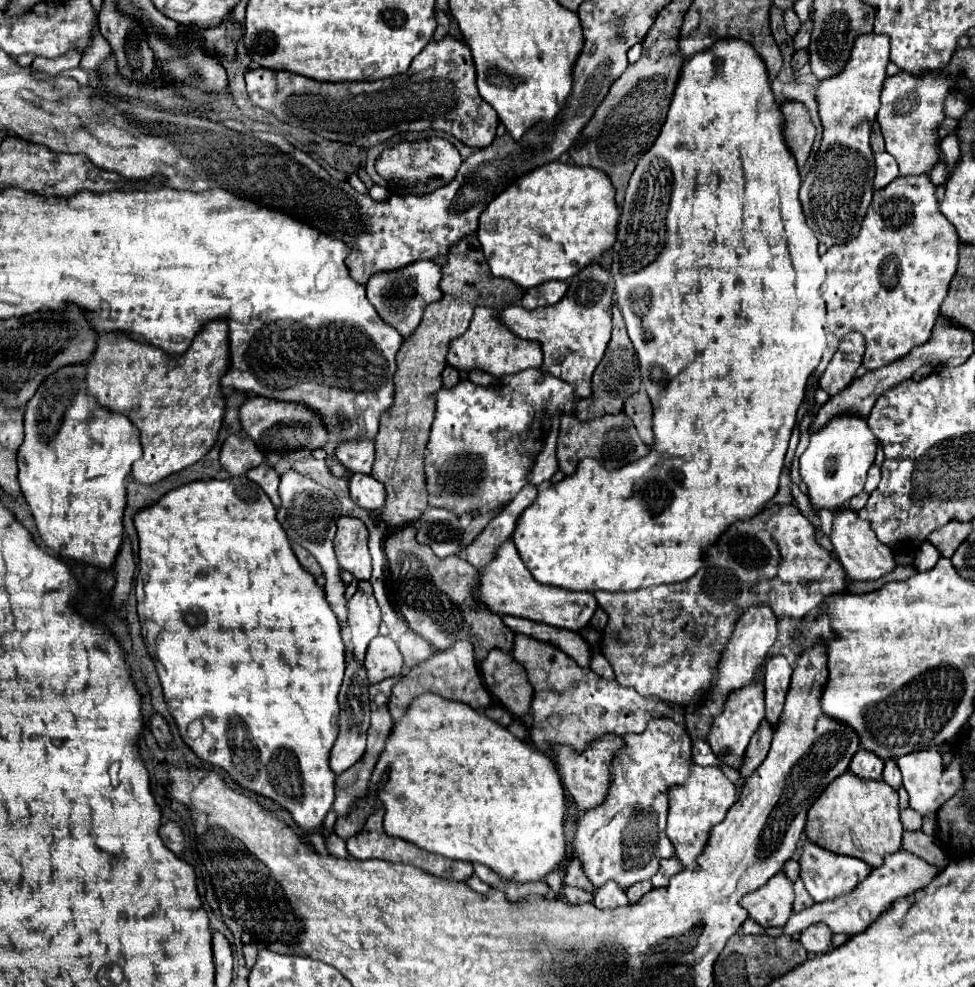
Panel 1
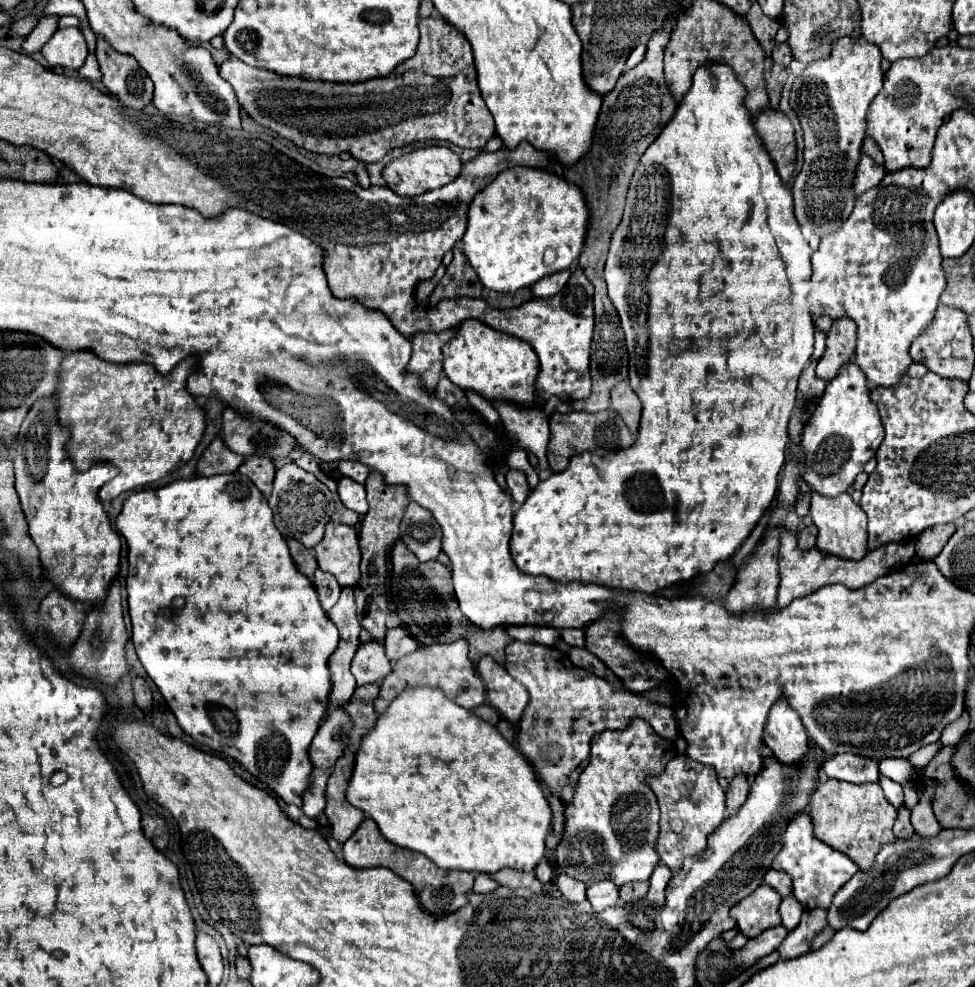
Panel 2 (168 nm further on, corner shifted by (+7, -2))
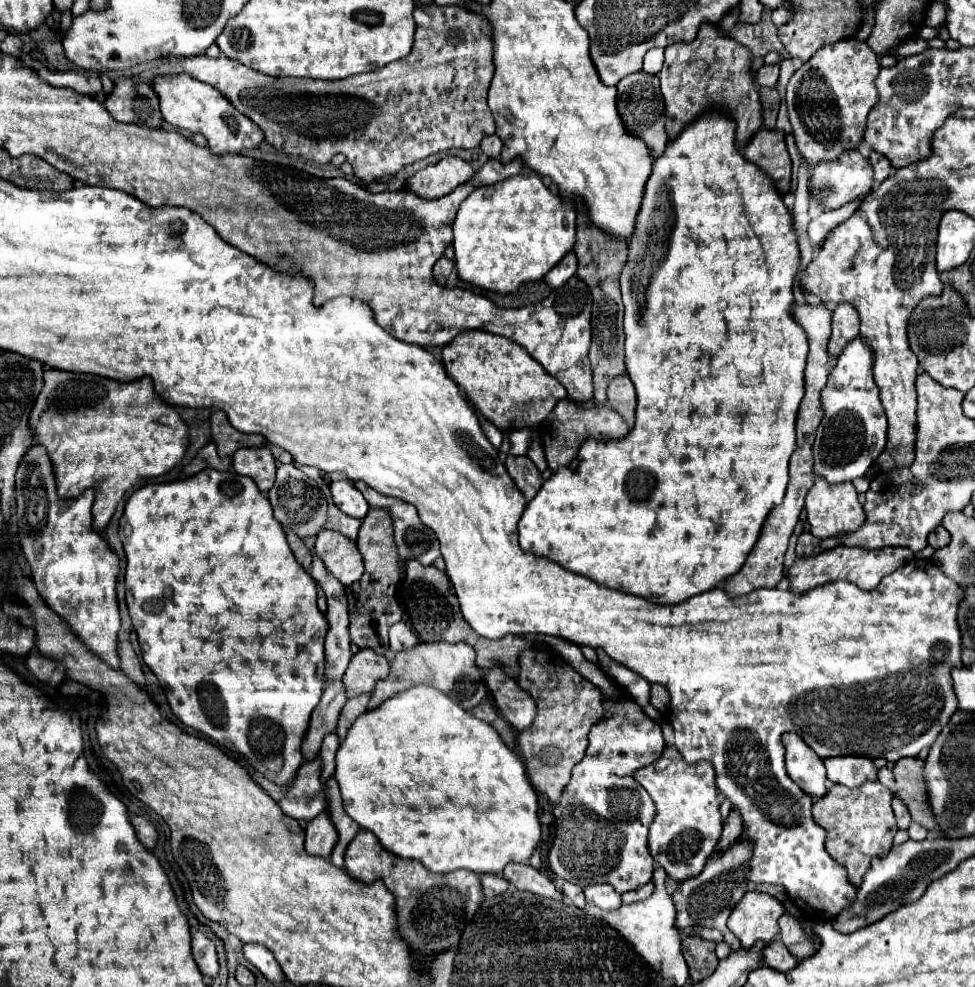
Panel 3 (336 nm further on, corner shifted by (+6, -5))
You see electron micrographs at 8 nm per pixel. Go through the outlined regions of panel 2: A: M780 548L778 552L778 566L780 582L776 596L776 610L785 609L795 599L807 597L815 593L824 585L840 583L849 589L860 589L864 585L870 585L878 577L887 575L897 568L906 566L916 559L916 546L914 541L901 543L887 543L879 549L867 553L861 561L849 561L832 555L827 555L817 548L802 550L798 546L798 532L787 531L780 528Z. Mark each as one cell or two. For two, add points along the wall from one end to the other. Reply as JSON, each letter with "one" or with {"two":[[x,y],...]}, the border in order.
{"A":"one"}

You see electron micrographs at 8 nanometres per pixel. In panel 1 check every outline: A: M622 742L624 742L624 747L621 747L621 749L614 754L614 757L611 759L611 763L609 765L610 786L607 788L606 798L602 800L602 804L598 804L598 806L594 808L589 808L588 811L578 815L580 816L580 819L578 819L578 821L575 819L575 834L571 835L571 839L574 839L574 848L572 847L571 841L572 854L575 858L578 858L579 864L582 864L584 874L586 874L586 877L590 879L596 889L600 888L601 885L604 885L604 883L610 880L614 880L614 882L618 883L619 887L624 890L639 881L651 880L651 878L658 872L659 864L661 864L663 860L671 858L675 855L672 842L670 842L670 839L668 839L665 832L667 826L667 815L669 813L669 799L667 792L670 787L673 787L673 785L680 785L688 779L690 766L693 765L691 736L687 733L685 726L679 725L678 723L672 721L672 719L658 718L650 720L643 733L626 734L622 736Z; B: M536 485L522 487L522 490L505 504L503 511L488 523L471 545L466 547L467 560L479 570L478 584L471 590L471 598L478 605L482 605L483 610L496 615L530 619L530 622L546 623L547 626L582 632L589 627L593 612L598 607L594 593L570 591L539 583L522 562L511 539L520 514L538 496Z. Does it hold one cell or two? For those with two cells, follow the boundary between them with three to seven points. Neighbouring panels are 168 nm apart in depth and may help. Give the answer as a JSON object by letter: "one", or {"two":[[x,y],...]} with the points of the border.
{"A":"one","B":{"two":[[510,538],[506,538],[495,549],[493,557],[479,570]]}}

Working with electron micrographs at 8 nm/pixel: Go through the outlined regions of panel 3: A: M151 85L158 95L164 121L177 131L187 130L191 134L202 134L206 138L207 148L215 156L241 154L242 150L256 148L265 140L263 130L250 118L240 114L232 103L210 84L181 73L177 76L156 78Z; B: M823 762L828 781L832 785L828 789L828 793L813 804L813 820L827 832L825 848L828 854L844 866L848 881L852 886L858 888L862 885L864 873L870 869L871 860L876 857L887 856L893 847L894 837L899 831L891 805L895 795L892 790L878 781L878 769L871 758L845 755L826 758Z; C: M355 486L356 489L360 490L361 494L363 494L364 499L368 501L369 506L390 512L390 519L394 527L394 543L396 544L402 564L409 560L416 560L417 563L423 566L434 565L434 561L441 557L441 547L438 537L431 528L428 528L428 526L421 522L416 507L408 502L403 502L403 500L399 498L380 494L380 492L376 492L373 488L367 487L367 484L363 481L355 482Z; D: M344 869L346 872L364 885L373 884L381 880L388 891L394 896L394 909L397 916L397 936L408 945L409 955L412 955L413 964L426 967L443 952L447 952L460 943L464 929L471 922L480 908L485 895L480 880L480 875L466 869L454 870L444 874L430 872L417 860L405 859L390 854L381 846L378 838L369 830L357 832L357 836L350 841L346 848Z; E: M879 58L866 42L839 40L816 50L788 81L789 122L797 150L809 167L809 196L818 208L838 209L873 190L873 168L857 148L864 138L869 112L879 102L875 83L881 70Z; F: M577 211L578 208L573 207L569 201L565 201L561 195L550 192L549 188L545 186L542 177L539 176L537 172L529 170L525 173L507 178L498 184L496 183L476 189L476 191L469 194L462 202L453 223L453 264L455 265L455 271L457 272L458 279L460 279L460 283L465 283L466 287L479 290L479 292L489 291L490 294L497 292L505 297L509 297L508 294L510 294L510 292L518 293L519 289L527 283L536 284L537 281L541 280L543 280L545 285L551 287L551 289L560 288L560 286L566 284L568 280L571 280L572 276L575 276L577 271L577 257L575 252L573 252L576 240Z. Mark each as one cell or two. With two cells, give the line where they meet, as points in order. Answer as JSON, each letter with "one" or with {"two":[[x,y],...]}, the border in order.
{"A":"one","B":{"two":[[877,779],[867,780],[856,787],[832,784]]},"C":"one","D":"one","E":{"two":[[856,149],[848,149],[835,159],[819,162],[810,172]]},"F":{"two":[[572,251],[570,250],[542,279]]}}

